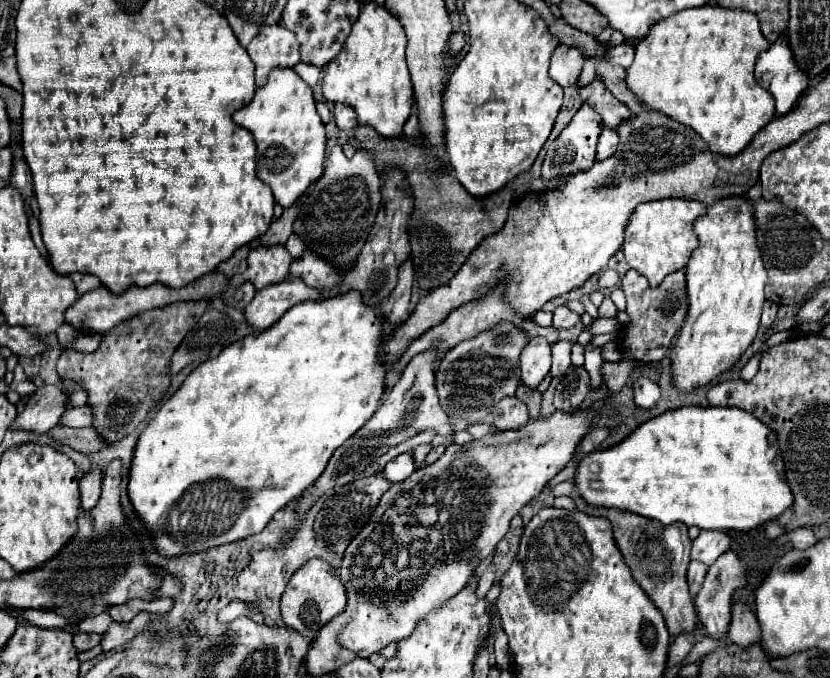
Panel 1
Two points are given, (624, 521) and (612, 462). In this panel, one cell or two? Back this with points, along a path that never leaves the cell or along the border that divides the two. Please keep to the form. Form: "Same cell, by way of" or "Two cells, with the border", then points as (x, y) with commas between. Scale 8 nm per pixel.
Two cells, with the border (576, 491), (581, 493), (583, 500), (586, 500), (593, 506), (625, 509), (639, 514), (639, 516), (652, 518), (661, 524)

